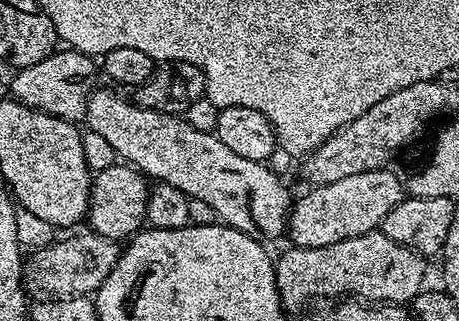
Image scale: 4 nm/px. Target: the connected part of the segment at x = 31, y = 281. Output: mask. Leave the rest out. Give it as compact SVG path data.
M94 232L86 233L76 238L60 237L53 245L34 251L25 262L26 285L32 291L35 289L39 296L51 300L85 298L99 291L117 264L121 246L114 238L106 238Z

